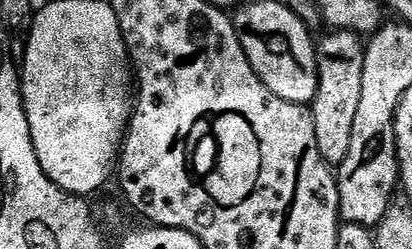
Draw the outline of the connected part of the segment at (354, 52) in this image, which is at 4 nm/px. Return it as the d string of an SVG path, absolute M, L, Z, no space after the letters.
M334 30L328 32L322 40L320 38L316 46L319 87L310 106L312 122L315 123L315 141L324 161L328 165L339 167L347 157L348 148L351 147L352 128L363 93L365 45L358 34Z

